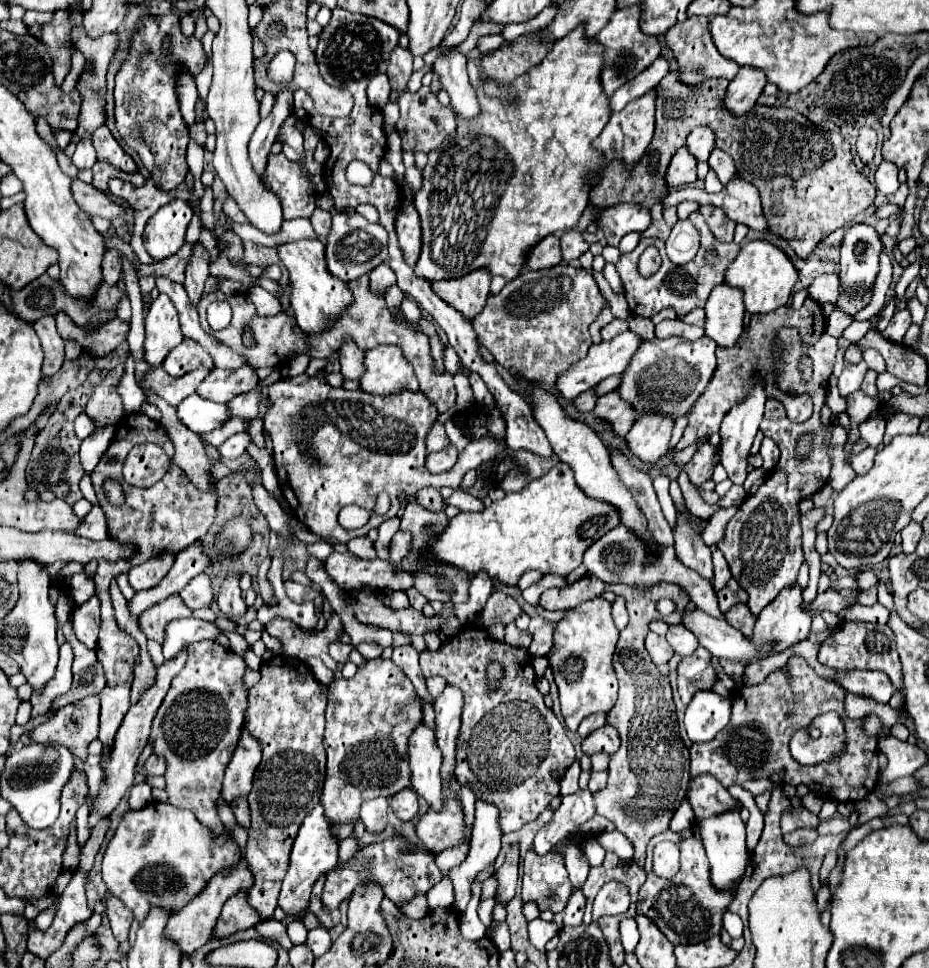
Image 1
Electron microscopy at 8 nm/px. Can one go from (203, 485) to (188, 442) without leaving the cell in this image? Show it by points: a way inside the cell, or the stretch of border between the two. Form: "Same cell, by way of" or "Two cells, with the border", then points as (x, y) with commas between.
Same cell, by way of (193, 465)

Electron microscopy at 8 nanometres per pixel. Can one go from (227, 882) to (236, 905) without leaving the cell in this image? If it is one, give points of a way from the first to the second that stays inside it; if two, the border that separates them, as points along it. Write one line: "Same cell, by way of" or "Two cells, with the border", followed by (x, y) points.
Two cells, with the border (212, 937), (212, 929), (216, 926), (217, 920), (221, 915), (225, 902), (231, 896), (233, 896), (233, 894), (239, 893), (240, 891), (248, 891)

